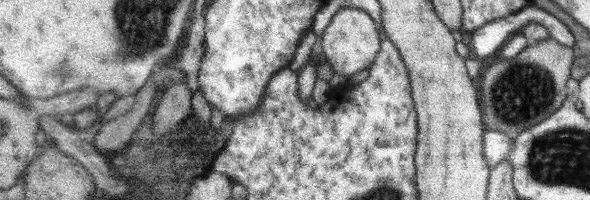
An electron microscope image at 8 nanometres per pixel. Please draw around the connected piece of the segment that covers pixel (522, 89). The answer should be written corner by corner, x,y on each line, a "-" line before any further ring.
554,39
528,43
513,59
493,63
479,74
478,106
482,113
483,129
504,133
511,141
520,132
537,125
553,113
567,96
565,81
570,77
572,49
557,43

